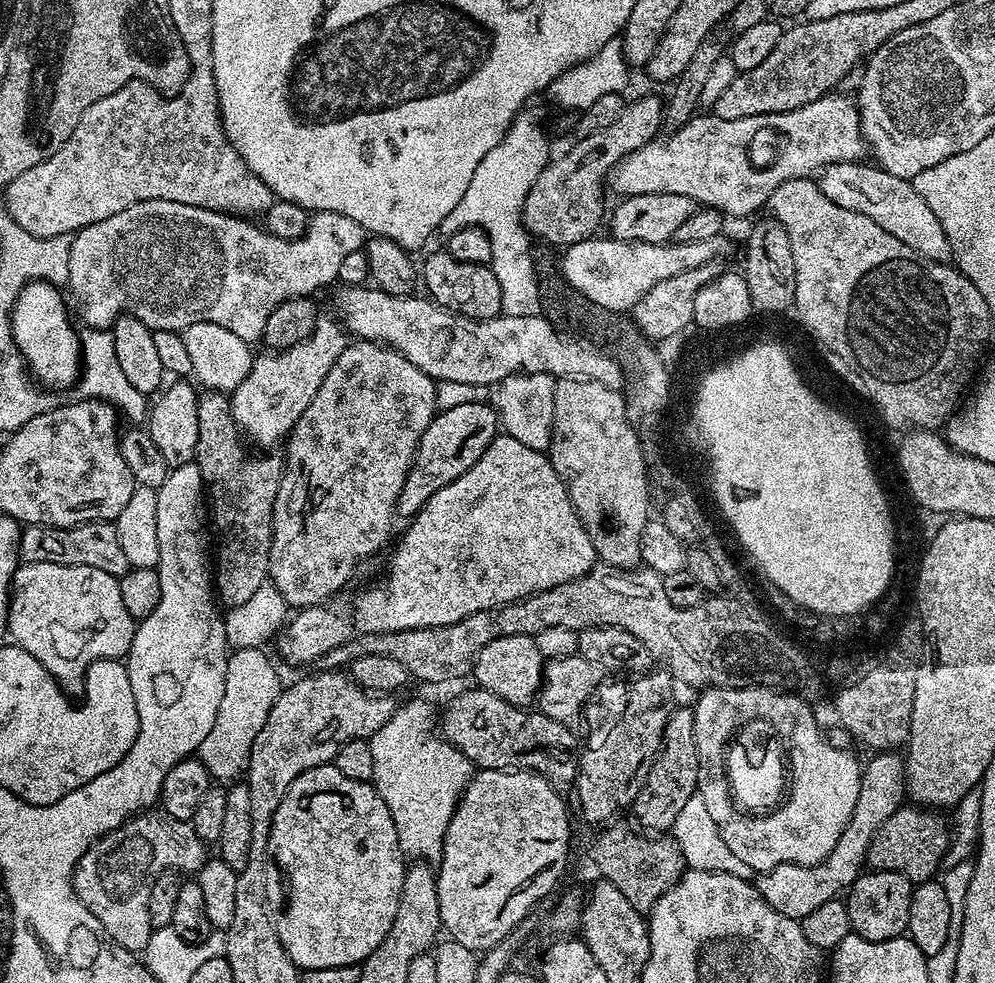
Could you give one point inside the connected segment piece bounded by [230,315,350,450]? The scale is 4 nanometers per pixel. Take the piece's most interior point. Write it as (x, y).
(267, 404)

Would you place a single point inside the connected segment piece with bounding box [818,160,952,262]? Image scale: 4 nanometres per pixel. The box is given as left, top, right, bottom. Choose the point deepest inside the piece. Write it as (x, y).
(868, 189)

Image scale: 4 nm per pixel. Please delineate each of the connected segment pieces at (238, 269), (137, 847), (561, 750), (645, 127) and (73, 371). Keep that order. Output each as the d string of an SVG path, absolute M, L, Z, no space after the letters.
M151 199L147 202L134 203L121 213L114 214L111 218L104 218L101 222L92 223L89 227L80 229L69 241L67 256L67 289L72 301L76 304L79 316L86 324L85 327L95 331L111 329L115 320L120 315L134 316L138 318L147 328L152 331L170 330L171 332L183 332L195 322L213 322L216 326L225 327L230 333L249 344L259 341L264 334L265 322L269 318L274 306L280 305L290 297L310 296L314 291L328 285L337 283L336 275L339 268L349 254L361 251L366 244L366 233L364 228L354 218L346 214L334 214L333 212L311 213L306 230L298 238L282 239L276 235L270 235L259 225L252 225L249 219L238 217L231 213L214 211L212 208L188 206L186 203L169 202L165 199Z
M140 810L128 816L124 825L100 837L95 844L86 850L86 854L72 871L72 890L77 898L98 918L104 932L118 946L140 954L150 942L152 923L150 922L150 886L154 886L154 878L163 872L195 874L200 871L206 859L205 841L198 838L191 823L179 820L163 810Z
M471 687L449 702L444 721L438 724L443 739L471 760L477 769L534 772L557 790L571 789L577 772L577 761L574 754L572 756L577 733L562 726L562 722L554 722L554 718L546 718L546 714L538 710L515 708L498 698L498 694L490 694L490 690Z
M644 96L641 100L625 103L622 114L610 122L602 130L598 130L589 136L580 136L577 144L569 152L564 152L560 157L549 159L548 164L538 174L538 182L530 186L530 194L526 194L524 203L524 229L528 231L529 237L545 240L548 244L560 244L567 246L577 244L583 240L593 239L600 228L600 219L605 219L606 208L604 212L604 188L606 192L605 181L609 179L610 173L618 162L622 162L634 150L646 146L652 140L657 139L658 133L662 128L662 100L656 96Z
M32 280L18 294L10 319L12 341L24 355L25 365L45 389L68 388L77 383L82 371L81 333L68 321L65 293L46 280Z

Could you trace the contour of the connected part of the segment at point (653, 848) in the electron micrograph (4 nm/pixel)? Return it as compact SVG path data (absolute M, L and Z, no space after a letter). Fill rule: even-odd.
M628 828L603 829L604 833L592 844L592 864L600 871L599 875L609 880L622 895L628 899L634 910L649 913L652 907L670 889L683 878L686 865L682 856L682 850L678 842L668 834L656 834L647 840L639 831L631 832Z

